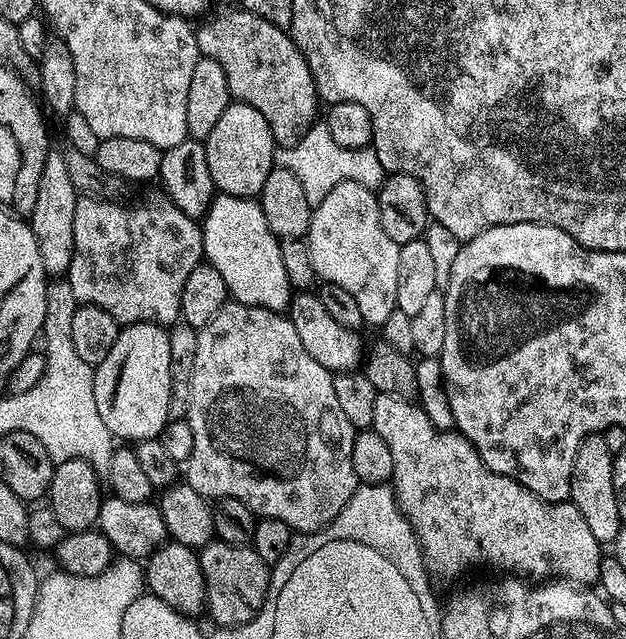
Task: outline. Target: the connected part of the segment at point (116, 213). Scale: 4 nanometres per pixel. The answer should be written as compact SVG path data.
M79 195L76 202L76 218L74 219L74 253L70 263L68 279L72 286L72 294L78 299L79 305L94 304L102 310L108 310L112 318L116 318L119 325L127 324L160 324L170 326L181 317L182 314L182 297L186 295L186 284L190 276L203 263L204 253L202 251L202 229L199 221L193 220L180 206L176 206L165 195L150 196L143 204L138 204L135 208L125 208L122 202L104 200L101 196Z

